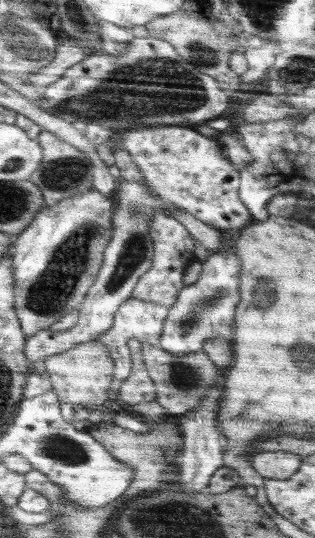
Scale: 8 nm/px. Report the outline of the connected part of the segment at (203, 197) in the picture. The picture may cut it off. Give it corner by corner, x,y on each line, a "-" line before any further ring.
158,125
120,130
114,140
132,156
134,163
141,169
145,185
139,185
135,181
118,182
113,194
117,202
115,216
112,218
112,239
104,250
98,277
84,296
78,311
79,321
66,331
53,333
44,329
28,337
24,353
31,363
43,361
79,343
97,339
97,335
112,327
114,313
131,298
139,277
151,266
153,240
149,231
155,213
167,213
169,207
174,206
225,233
239,231
243,226
253,223
248,208
238,195
239,171
224,156
224,148
217,140
190,127

